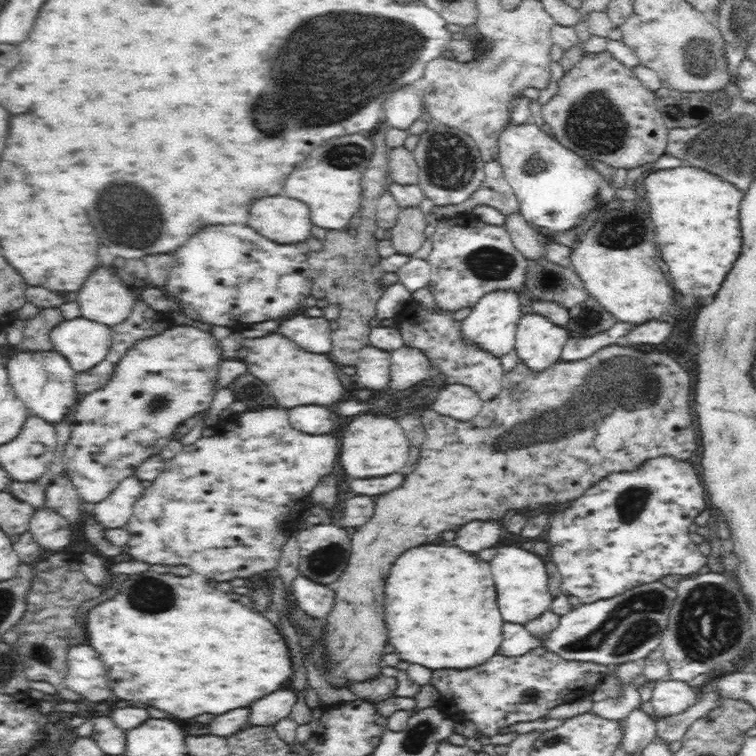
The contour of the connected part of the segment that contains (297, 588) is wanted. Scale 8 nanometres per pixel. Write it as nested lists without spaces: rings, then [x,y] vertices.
[[[298,575],[291,586],[296,608],[314,618],[326,618],[334,606],[334,592],[302,575]]]

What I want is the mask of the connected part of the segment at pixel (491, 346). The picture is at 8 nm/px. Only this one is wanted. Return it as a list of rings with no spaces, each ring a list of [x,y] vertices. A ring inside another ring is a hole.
[[[492,292],[484,296],[472,307],[472,313],[459,322],[461,343],[469,348],[478,348],[481,352],[500,360],[514,349],[516,329],[522,317],[517,292]]]

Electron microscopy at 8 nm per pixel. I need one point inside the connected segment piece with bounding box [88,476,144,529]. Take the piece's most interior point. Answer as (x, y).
(114, 512)

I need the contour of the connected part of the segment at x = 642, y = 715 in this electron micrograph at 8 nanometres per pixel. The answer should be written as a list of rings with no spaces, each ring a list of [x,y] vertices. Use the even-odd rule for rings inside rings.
[[[635,708],[622,720],[625,727],[622,747],[626,754],[642,754],[643,750],[656,738],[655,722],[642,708]]]

